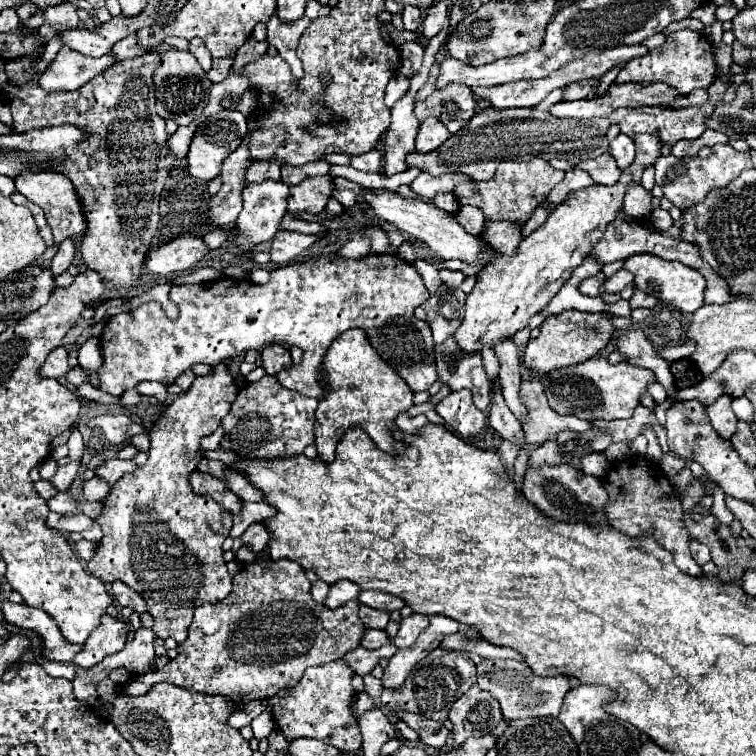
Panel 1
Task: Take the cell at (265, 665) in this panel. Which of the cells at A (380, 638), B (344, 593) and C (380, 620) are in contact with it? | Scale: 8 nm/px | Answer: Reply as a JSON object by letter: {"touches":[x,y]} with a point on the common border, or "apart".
{"A":{"touches":[361,636]},"B":{"touches":[338,606]},"C":{"touches":[360,618]}}

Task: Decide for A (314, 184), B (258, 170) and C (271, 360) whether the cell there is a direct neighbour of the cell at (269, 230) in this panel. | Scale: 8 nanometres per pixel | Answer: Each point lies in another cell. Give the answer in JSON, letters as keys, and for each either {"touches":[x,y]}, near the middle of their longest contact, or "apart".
{"A":{"touches":[287,199]},"B":{"touches":[263,180]},"C":"apart"}

